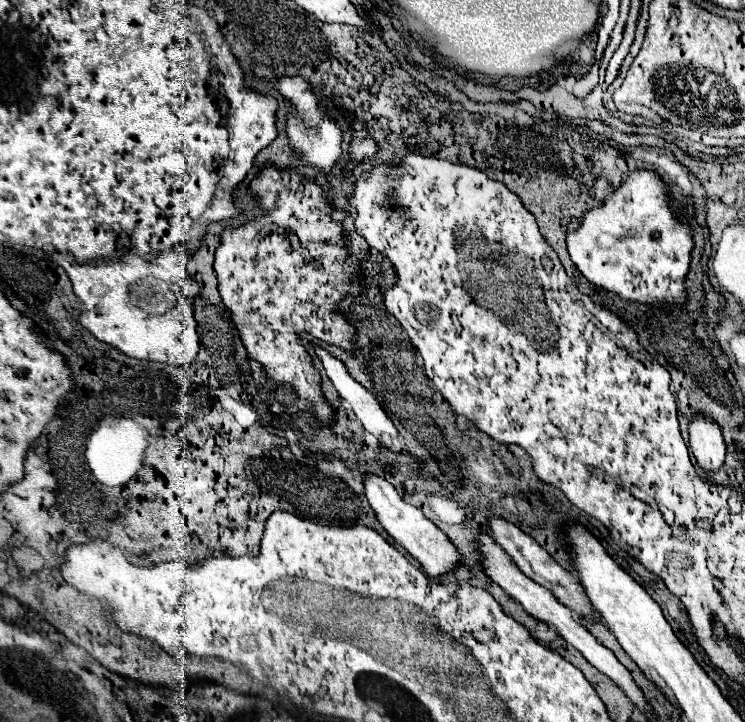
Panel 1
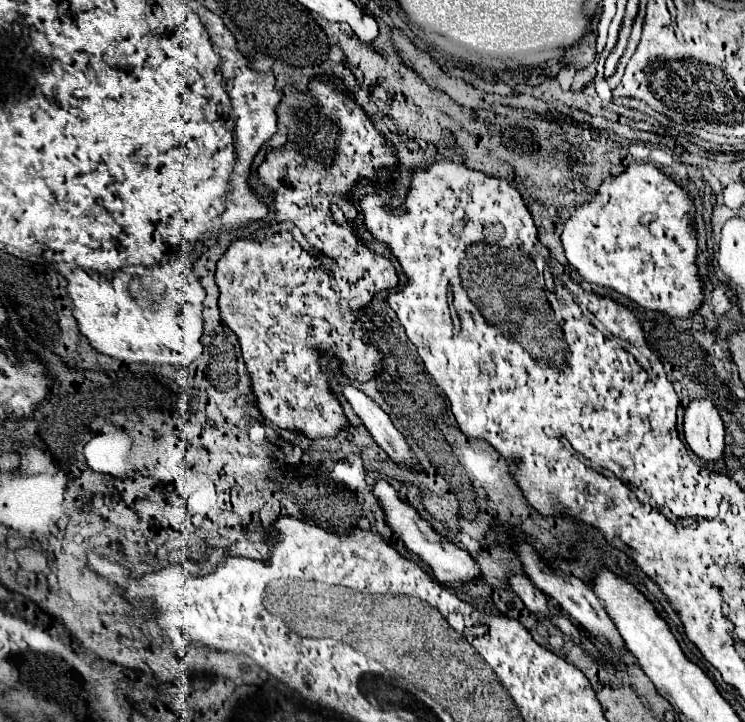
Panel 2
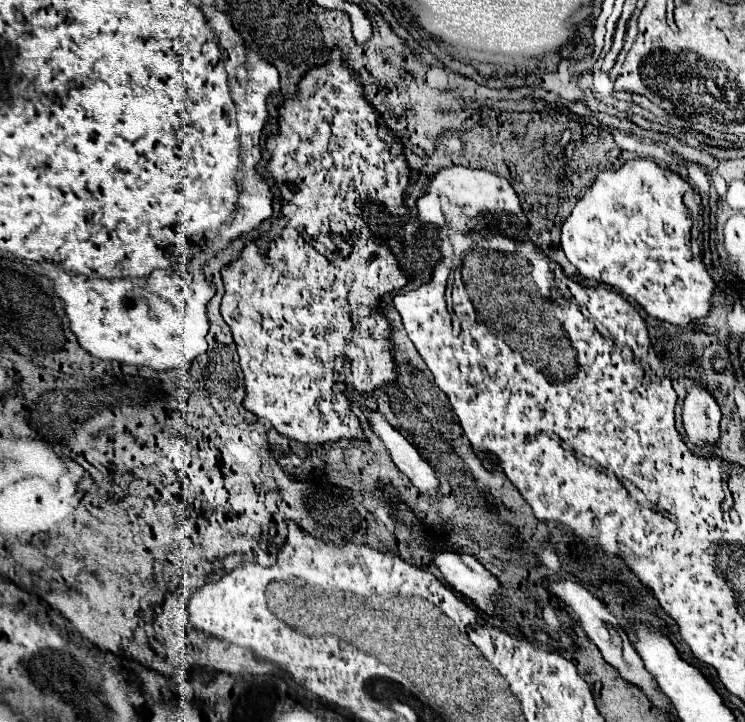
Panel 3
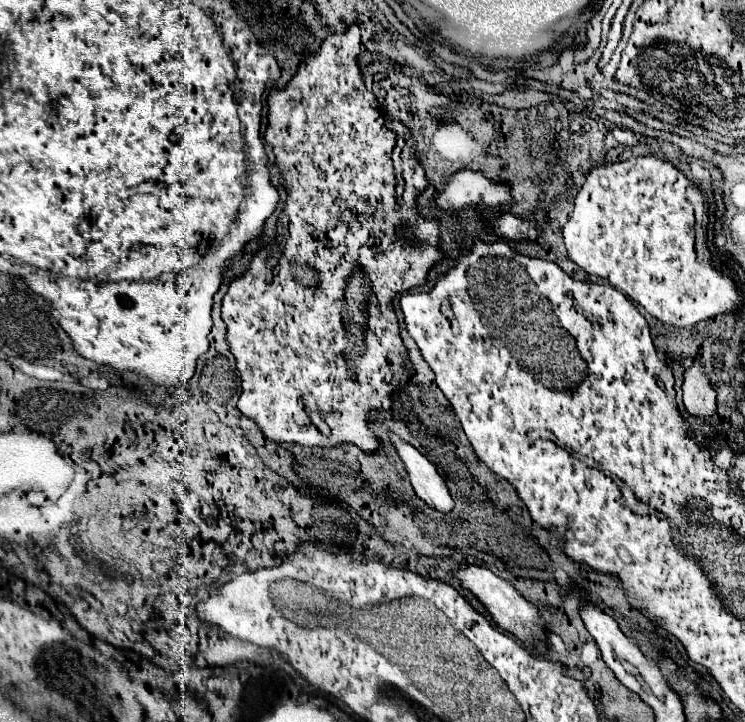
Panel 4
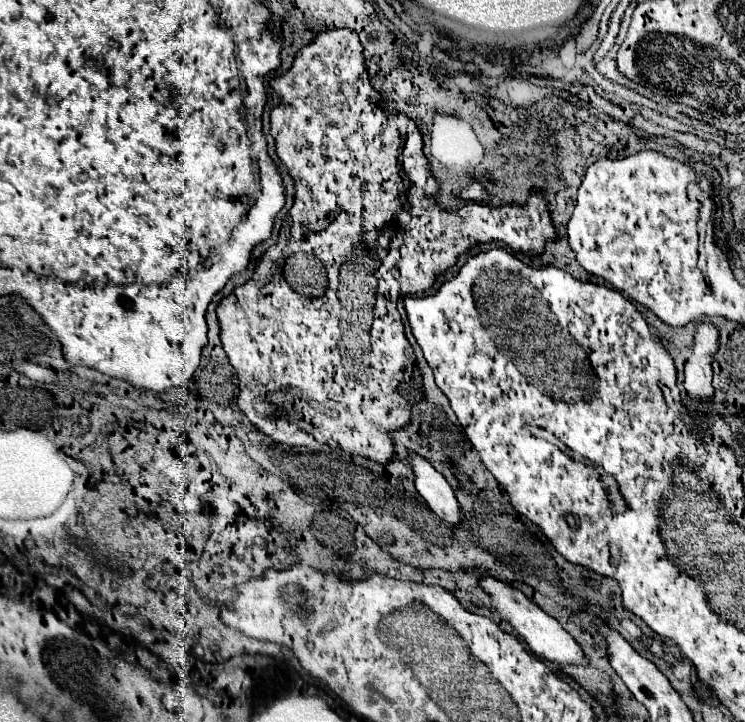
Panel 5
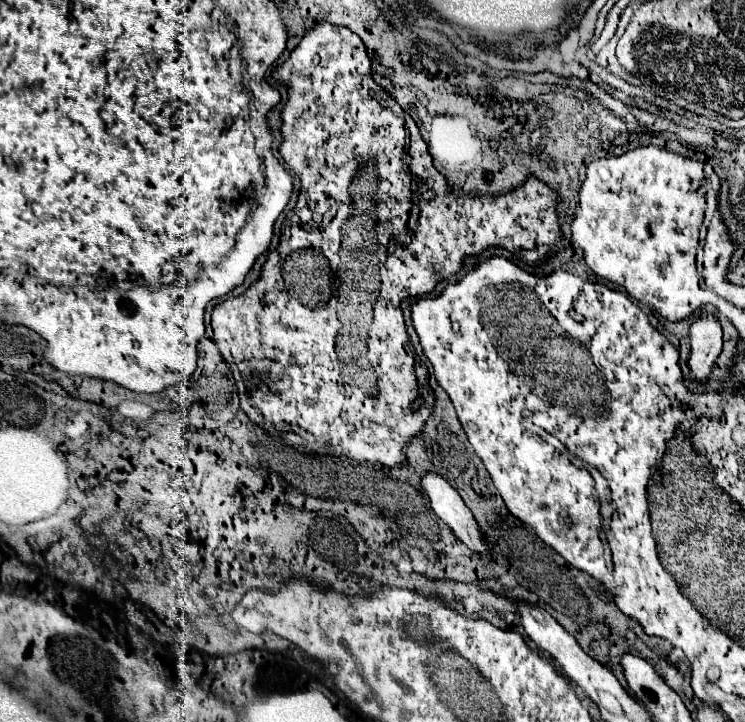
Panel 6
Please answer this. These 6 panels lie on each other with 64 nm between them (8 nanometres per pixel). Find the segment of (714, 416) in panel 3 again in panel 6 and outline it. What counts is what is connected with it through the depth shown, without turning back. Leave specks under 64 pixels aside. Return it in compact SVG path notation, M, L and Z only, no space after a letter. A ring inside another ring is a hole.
M700 316L692 322L690 326L690 344L692 344L692 354L690 354L690 370L692 370L692 376L696 380L706 380L710 370L712 370L712 364L714 360L718 358L718 354L722 352L722 328L720 328L720 322L716 316Z

